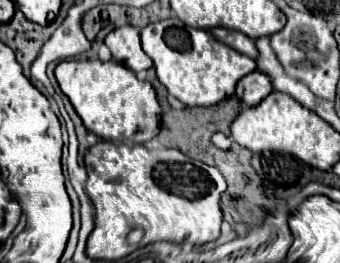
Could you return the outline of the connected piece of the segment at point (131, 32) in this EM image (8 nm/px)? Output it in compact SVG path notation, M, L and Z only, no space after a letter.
M132 25L116 27L112 33L106 35L104 43L112 51L114 61L122 63L124 67L132 69L134 73L140 73L152 67L152 61L140 47L140 35Z

